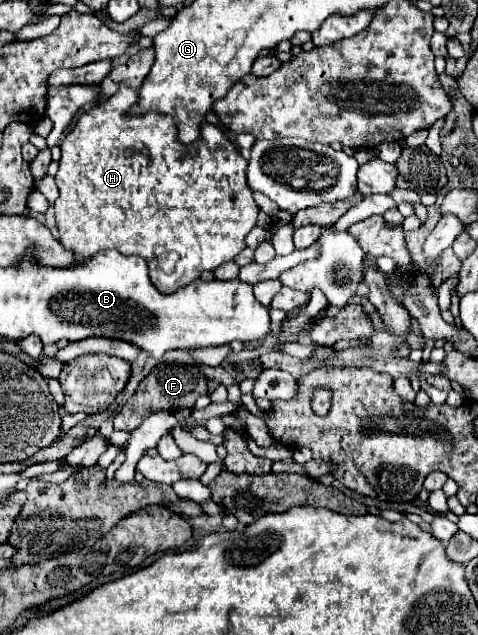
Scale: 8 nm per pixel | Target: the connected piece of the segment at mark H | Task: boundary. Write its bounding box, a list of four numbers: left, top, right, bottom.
[53,87,261,293]

